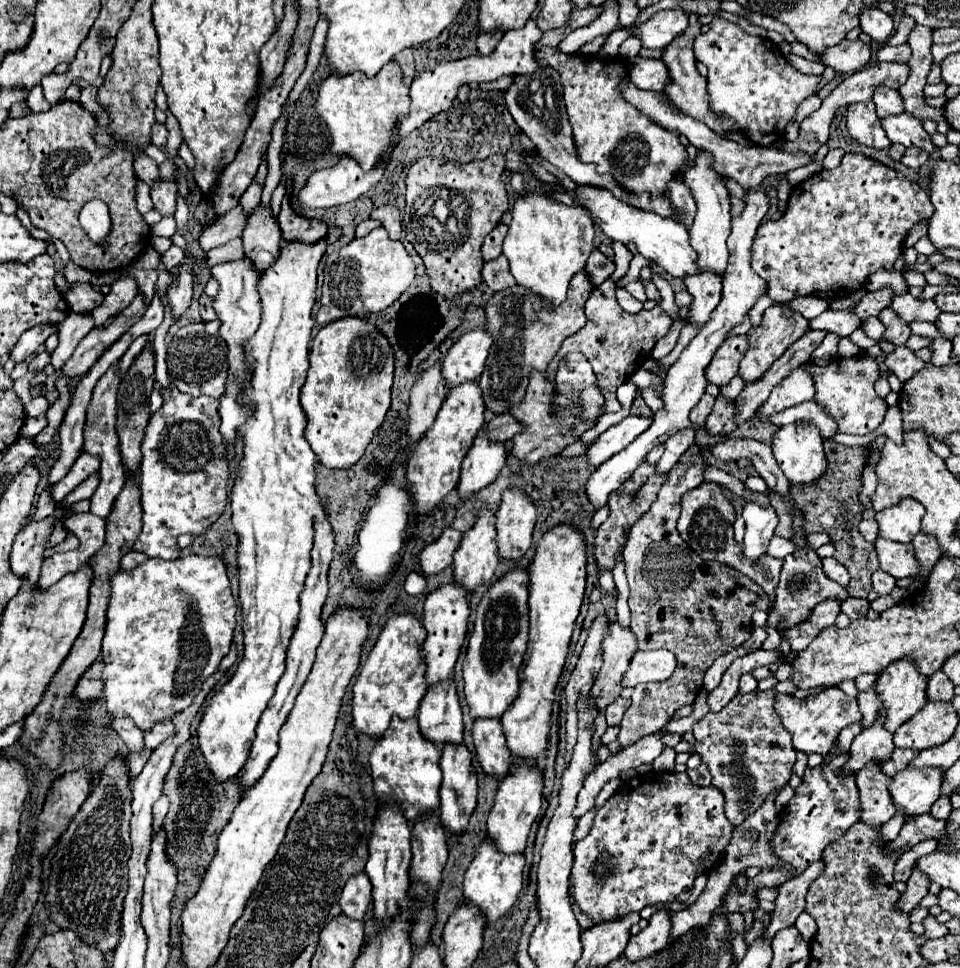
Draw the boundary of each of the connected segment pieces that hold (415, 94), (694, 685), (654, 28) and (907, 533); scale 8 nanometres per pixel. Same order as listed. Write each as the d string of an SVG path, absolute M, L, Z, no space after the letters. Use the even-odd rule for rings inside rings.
M529 19L523 29L507 31L503 35L503 39L497 43L497 47L493 49L491 55L469 55L469 57L463 57L463 59L457 59L457 61L441 63L433 71L425 71L419 77L415 77L413 83L411 83L411 93L409 93L409 97L411 97L411 107L409 107L411 113L409 113L409 117L405 117L401 121L399 129L395 131L393 141L399 143L403 137L407 137L413 129L423 125L433 115L451 109L459 87L465 85L465 83L469 85L469 83L481 83L481 81L495 81L495 79L499 79L503 75L535 73L541 68L534 60L535 45L541 41L541 37L543 37L543 31L535 25L533 19Z
M693 457L691 463L687 465L675 465L669 471L667 483L661 487L657 501L651 505L651 509L631 527L625 551L623 551L623 561L625 561L625 573L629 581L629 609L631 609L631 629L639 639L639 649L669 649L677 657L677 669L675 673L665 679L663 683L647 683L647 685L637 685L633 691L633 703L627 709L623 721L621 721L621 733L619 733L619 743L621 749L627 749L627 745L639 741L645 735L651 735L659 731L679 709L681 705L689 705L695 701L699 695L699 689L703 689L703 673L711 667L715 657L723 655L725 651L731 649L731 645L741 645L747 641L747 637L753 631L753 621L751 615L757 609L767 611L771 607L767 593L755 585L749 577L741 575L729 566L717 561L703 561L695 551L691 551L681 535L677 533L675 525L679 519L679 507L681 507L681 495L699 487L703 483L703 465L707 461L703 457Z
M681 9L659 11L645 23L633 25L631 35L641 39L643 49L663 49L687 27L687 13Z
M911 497L887 507L877 515L879 535L899 543L911 543L913 537L919 533L923 513L923 505L919 505L919 501Z

